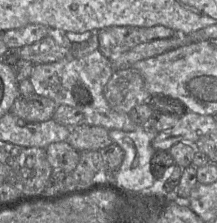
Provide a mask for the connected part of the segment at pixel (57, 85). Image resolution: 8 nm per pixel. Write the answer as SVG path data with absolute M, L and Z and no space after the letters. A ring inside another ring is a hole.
M89 40L74 46L76 47L71 57L53 63L35 65L29 79L35 93L53 100L57 105L67 105L77 109L84 115L85 124L100 126L109 131L142 129L142 126L130 119L128 113L119 113L111 109L104 97L104 87L114 72L111 61L101 54L96 43L89 43Z

